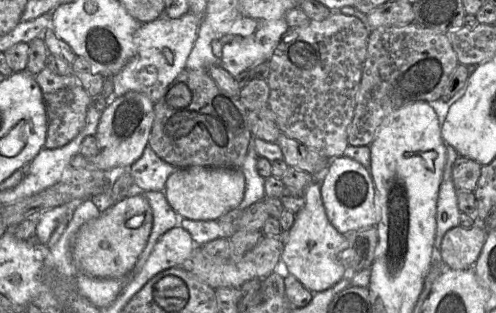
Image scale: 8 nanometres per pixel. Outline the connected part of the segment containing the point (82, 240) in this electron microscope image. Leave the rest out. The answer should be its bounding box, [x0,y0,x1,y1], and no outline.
[72,194,153,278]

